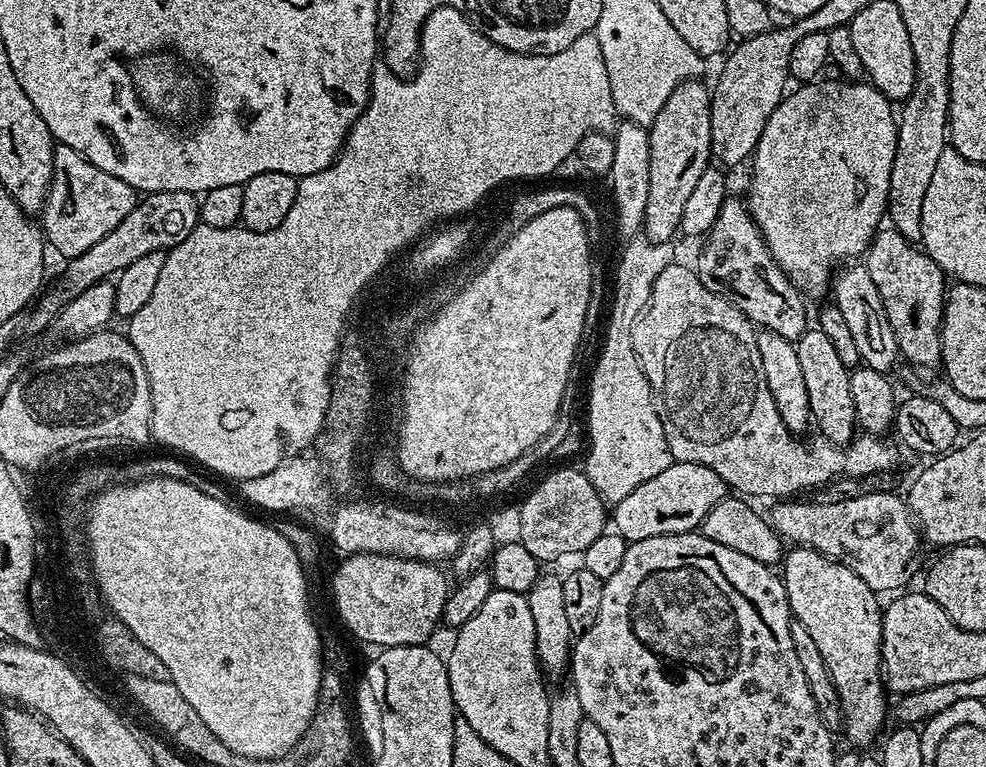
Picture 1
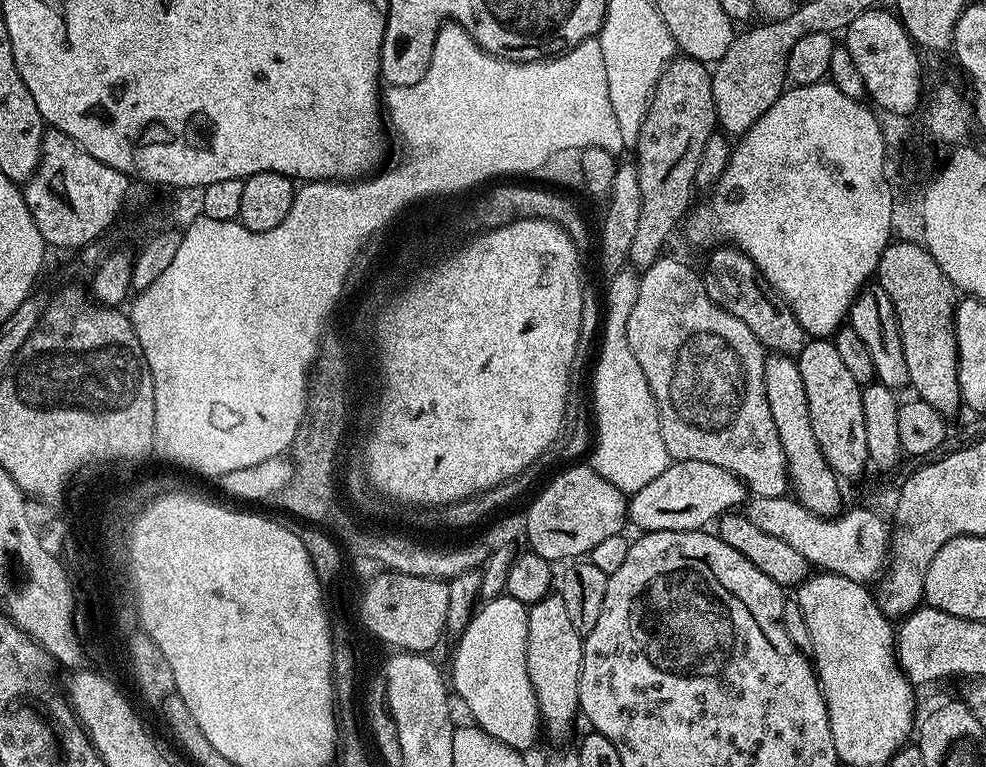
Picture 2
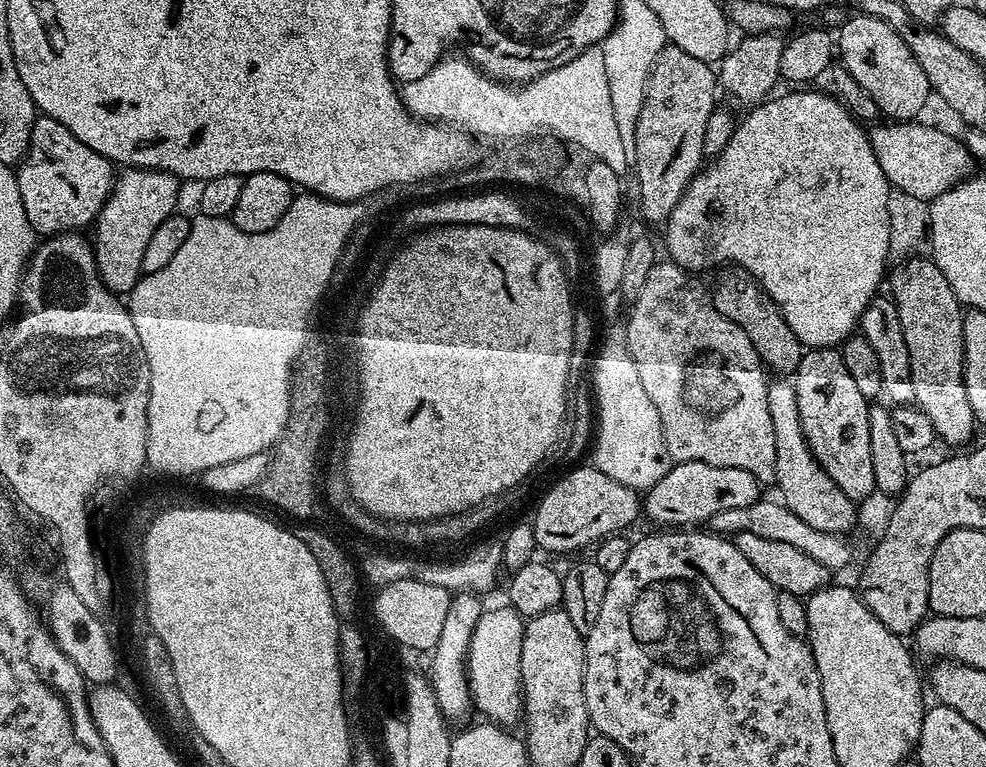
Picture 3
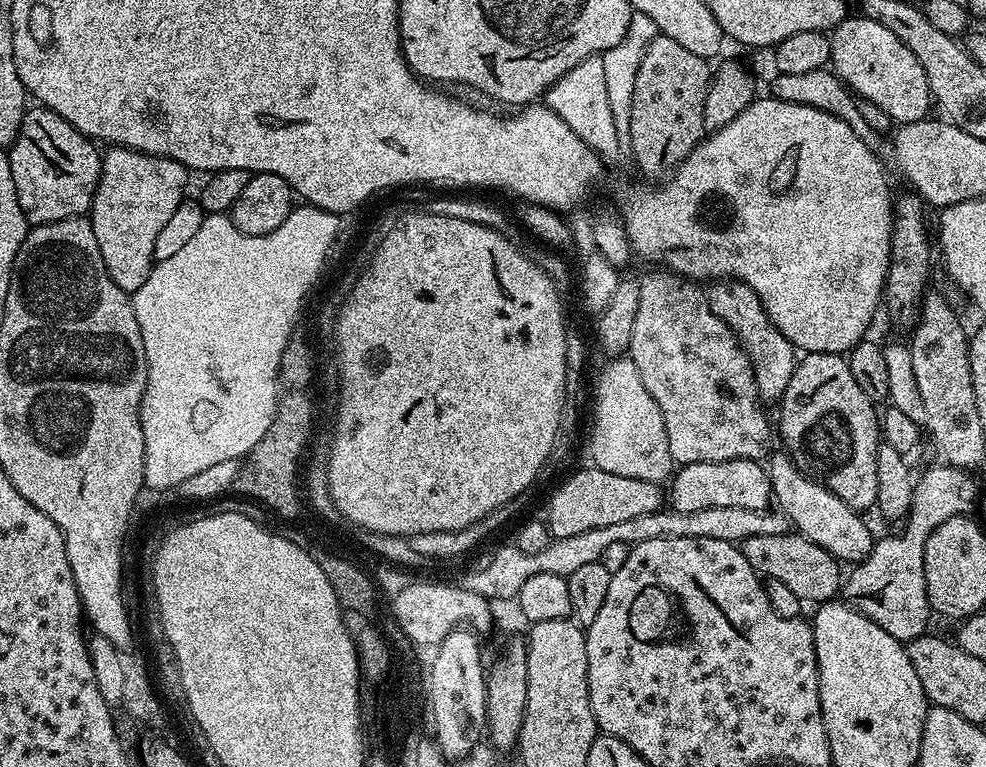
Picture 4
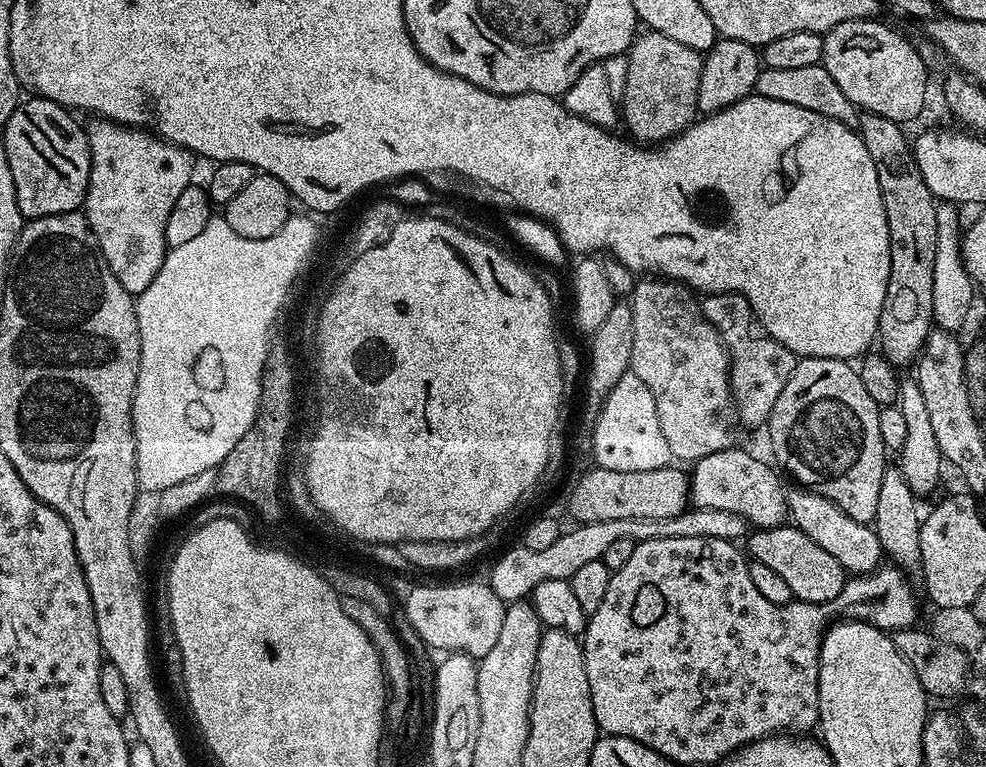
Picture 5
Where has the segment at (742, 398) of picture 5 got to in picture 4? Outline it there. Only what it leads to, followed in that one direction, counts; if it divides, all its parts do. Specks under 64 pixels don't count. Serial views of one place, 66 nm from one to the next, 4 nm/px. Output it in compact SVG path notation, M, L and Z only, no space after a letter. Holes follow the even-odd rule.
M727 278L714 280L707 285L706 295L710 310L714 310L714 314L718 314L722 322L726 322L726 326L730 326L730 330L736 335L736 341L748 355L752 373L756 375L757 397L764 402L779 401L786 386L790 386L790 378L796 369L797 348L788 341L786 334L782 334L782 330L778 330L778 326L774 326L774 322L770 322L758 294L754 294L754 290L746 286L746 282Z

